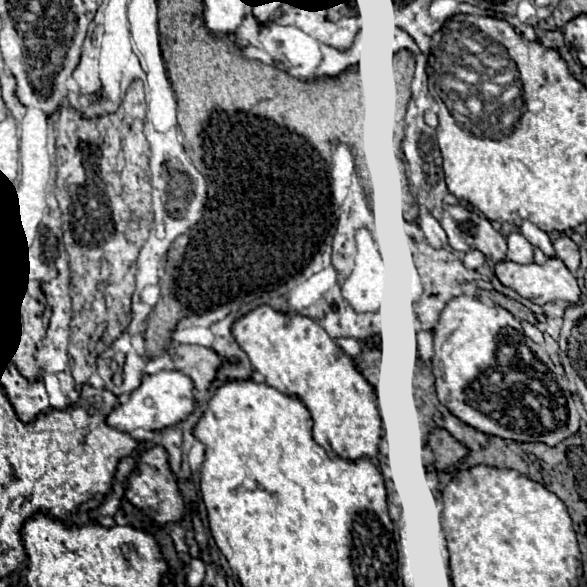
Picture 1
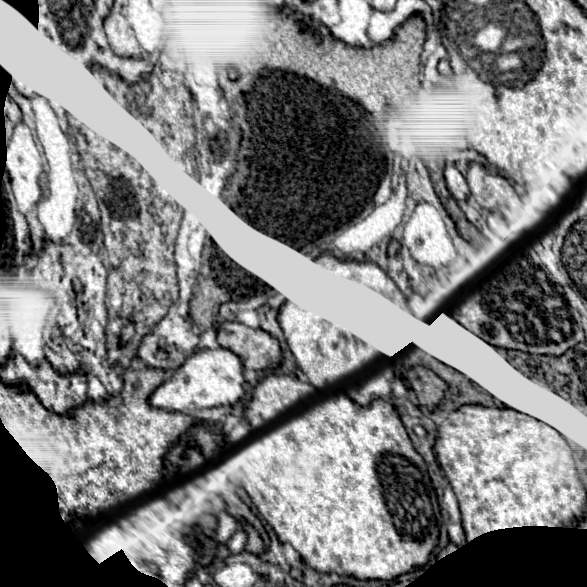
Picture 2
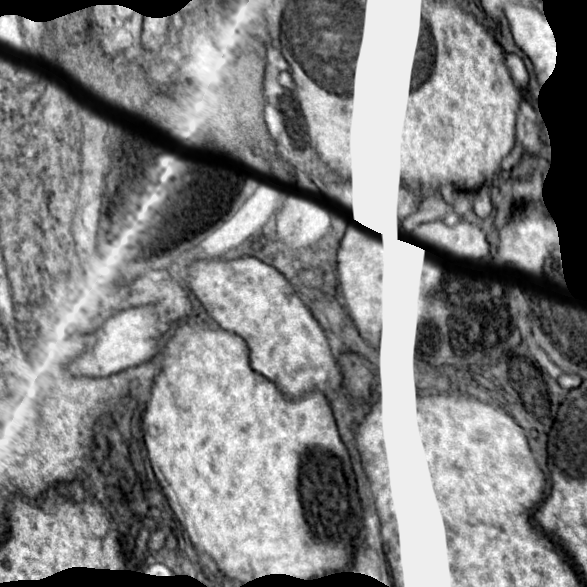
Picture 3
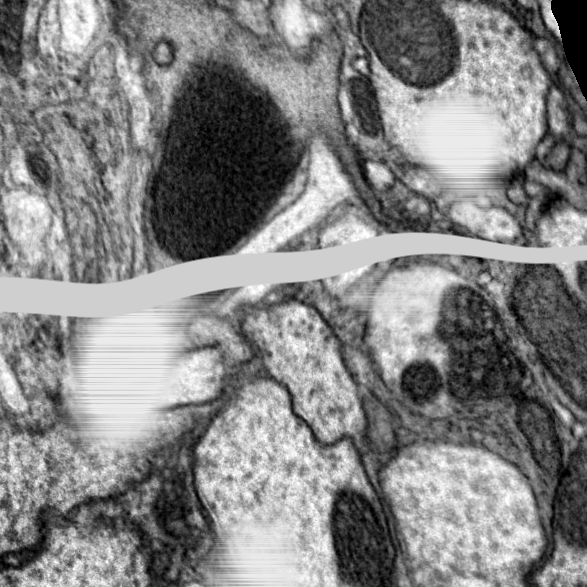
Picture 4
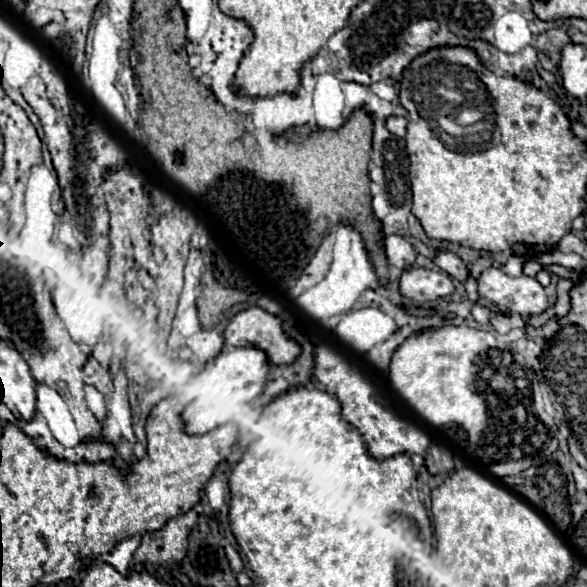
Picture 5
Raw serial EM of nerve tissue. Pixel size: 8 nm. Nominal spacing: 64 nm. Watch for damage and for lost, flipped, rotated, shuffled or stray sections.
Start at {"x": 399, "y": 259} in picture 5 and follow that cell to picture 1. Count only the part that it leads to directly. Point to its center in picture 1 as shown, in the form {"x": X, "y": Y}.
{"x": 434, "y": 233}

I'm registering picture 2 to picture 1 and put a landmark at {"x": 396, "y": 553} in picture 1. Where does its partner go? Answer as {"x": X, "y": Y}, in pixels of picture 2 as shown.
{"x": 432, "y": 484}

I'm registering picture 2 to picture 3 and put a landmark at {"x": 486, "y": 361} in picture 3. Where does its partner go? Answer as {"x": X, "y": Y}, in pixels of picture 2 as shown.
{"x": 551, "y": 357}

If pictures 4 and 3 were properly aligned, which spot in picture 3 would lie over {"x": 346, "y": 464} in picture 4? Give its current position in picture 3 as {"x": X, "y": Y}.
{"x": 316, "y": 423}

